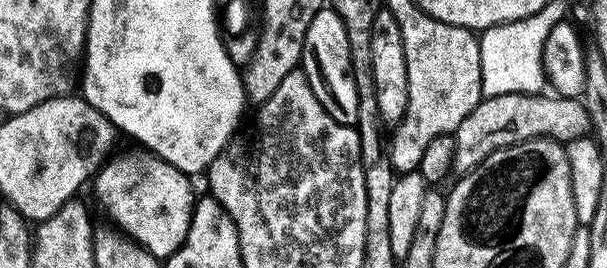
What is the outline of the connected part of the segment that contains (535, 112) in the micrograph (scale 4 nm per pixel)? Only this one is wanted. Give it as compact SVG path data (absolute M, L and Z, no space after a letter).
M552 93L484 97L454 133L451 170L457 176L466 175L498 148L527 139L557 139L567 145L575 139L585 138L591 126L590 117L580 99L566 99Z

